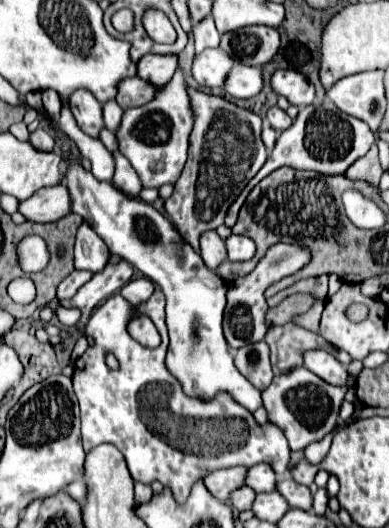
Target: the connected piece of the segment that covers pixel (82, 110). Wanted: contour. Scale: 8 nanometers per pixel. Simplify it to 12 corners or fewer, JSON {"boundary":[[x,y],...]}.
{"boundary":[[87,89],[69,97],[81,131],[91,137],[103,127],[101,103]]}

